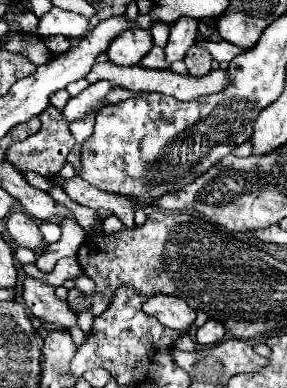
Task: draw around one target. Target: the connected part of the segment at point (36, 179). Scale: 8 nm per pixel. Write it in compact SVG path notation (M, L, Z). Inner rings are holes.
M22 171L22 175L26 177L26 181L30 181L34 187L38 187L42 191L48 191L50 187L54 187L50 179L46 179L46 177L42 177L42 175L34 173L34 171Z

